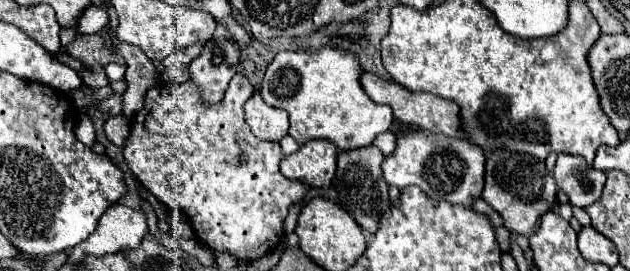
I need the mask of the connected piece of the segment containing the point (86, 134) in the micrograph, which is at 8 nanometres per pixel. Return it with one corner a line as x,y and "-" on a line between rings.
87,114
81,116
79,124
75,126
75,136
77,136
77,140
83,142
85,146
93,148
93,144
95,144
95,128
93,128
93,124
91,124
91,120
89,120

